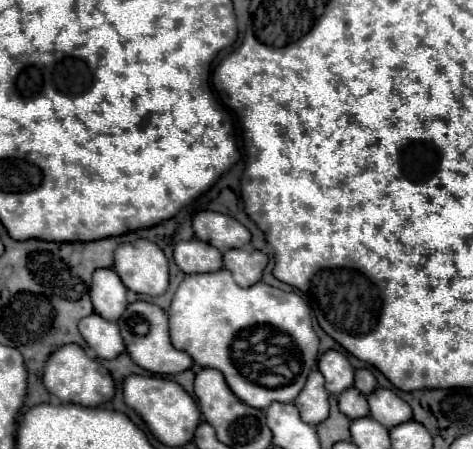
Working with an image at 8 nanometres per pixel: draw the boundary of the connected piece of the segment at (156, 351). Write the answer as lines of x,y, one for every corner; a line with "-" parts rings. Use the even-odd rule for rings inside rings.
146,301
130,303
126,313
120,317
118,325
120,325
122,337
124,337
124,343
126,343
126,351
130,353
134,363
140,365
142,369
152,371
152,373
160,373
160,375
174,375
174,373
182,373
182,371
192,367
192,357
188,353
172,347
170,335
168,335
168,315
158,305
146,303
-
138,319
148,323
148,333
146,335
136,335
134,333
134,323

